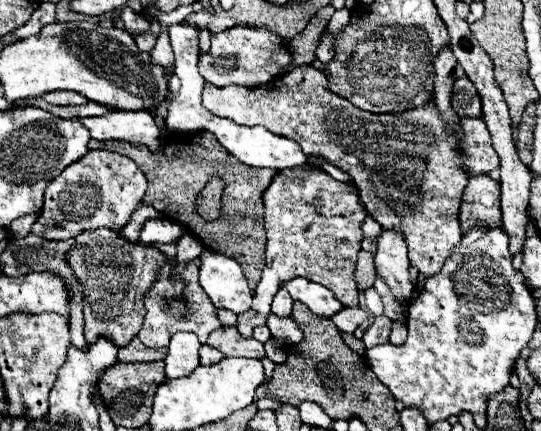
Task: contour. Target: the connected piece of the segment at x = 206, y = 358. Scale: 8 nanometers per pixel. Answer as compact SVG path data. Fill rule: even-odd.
M204 344L202 350L200 350L200 364L204 364L204 366L216 364L216 362L220 362L222 358L224 358L222 352L218 352L216 348L210 348L208 344Z

